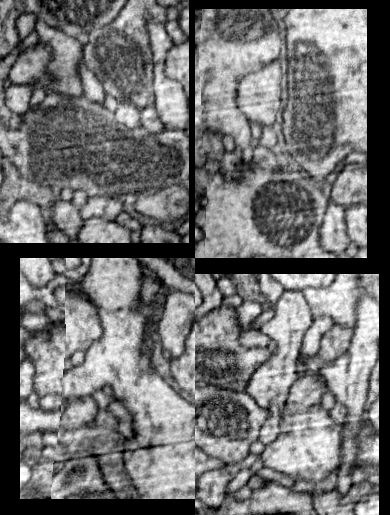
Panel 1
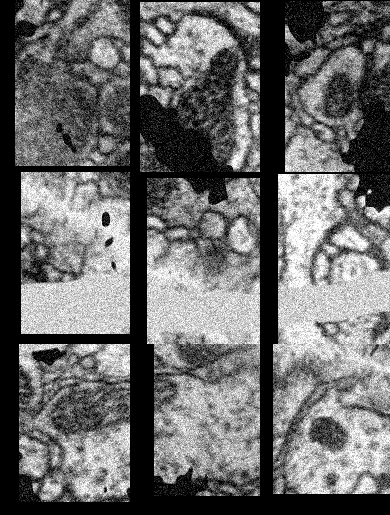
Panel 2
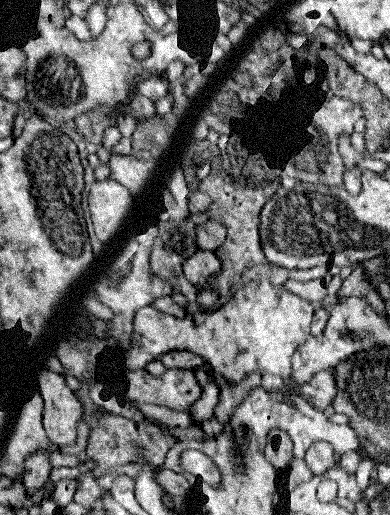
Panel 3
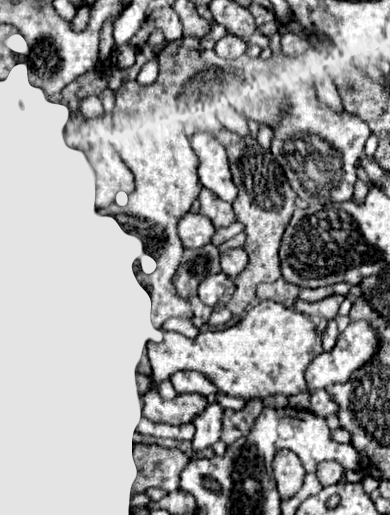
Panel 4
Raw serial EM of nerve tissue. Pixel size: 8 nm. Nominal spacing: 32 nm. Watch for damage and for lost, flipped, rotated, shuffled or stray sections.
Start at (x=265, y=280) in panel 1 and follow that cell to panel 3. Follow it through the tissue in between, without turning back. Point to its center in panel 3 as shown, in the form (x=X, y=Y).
(x=351, y=461)

